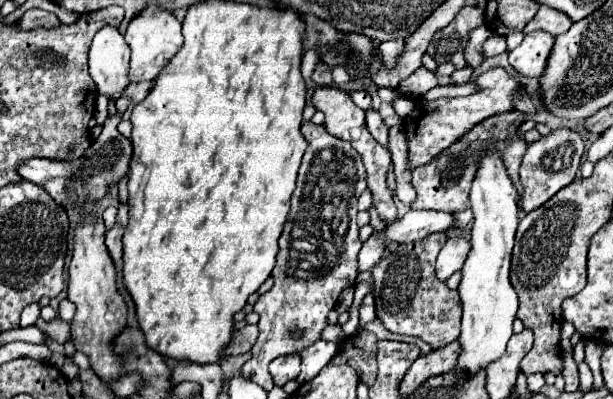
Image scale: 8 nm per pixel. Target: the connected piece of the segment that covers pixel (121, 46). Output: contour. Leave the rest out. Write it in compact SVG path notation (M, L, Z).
M104 26L100 32L96 32L88 52L88 64L90 76L96 82L100 94L110 96L114 102L122 96L130 84L128 62L130 50L118 28Z

